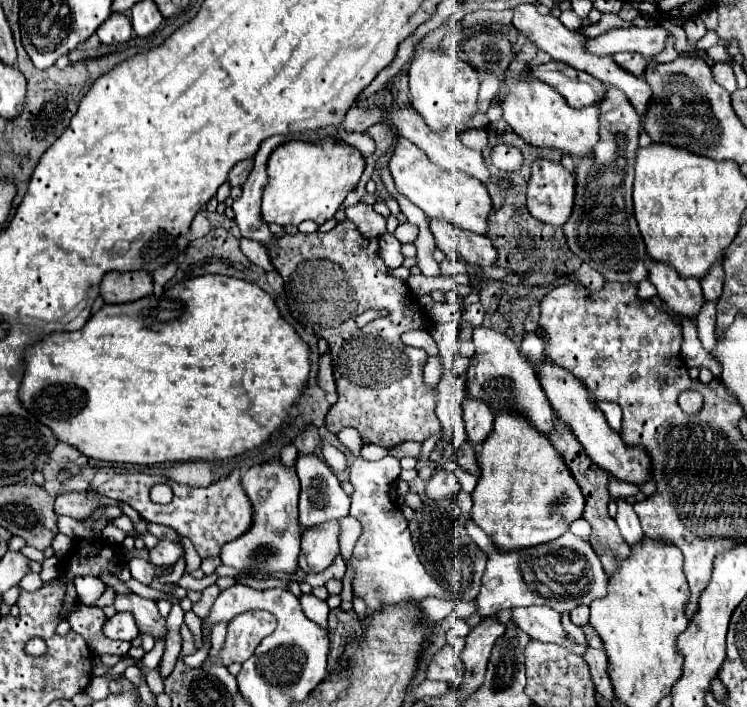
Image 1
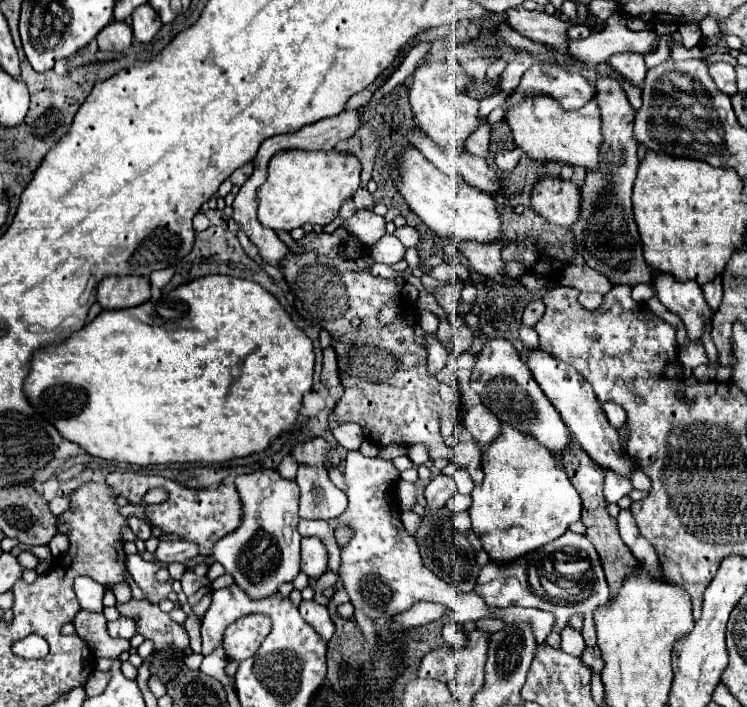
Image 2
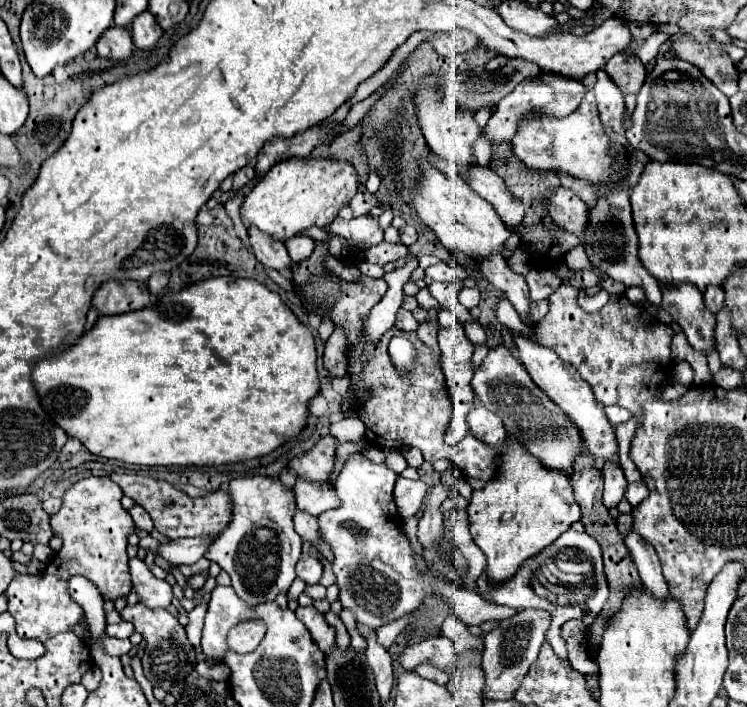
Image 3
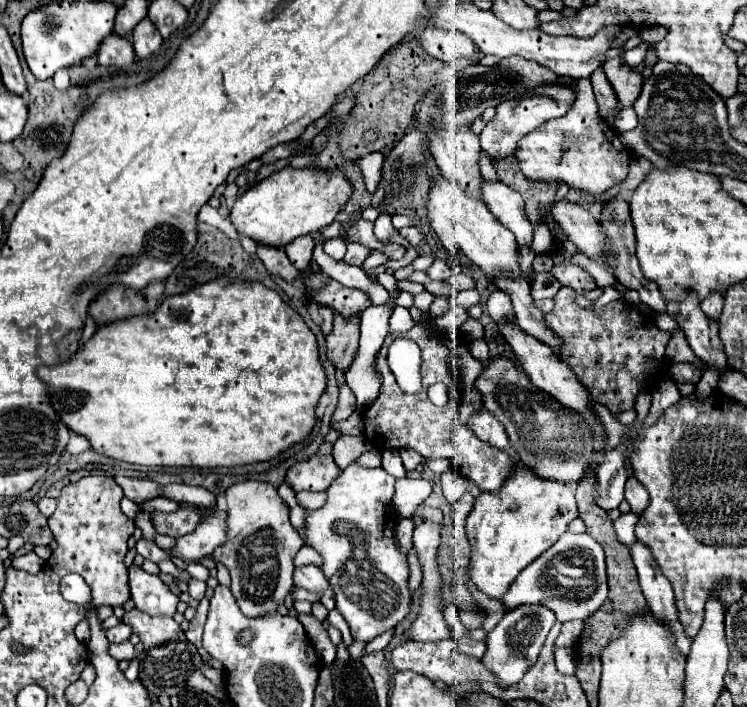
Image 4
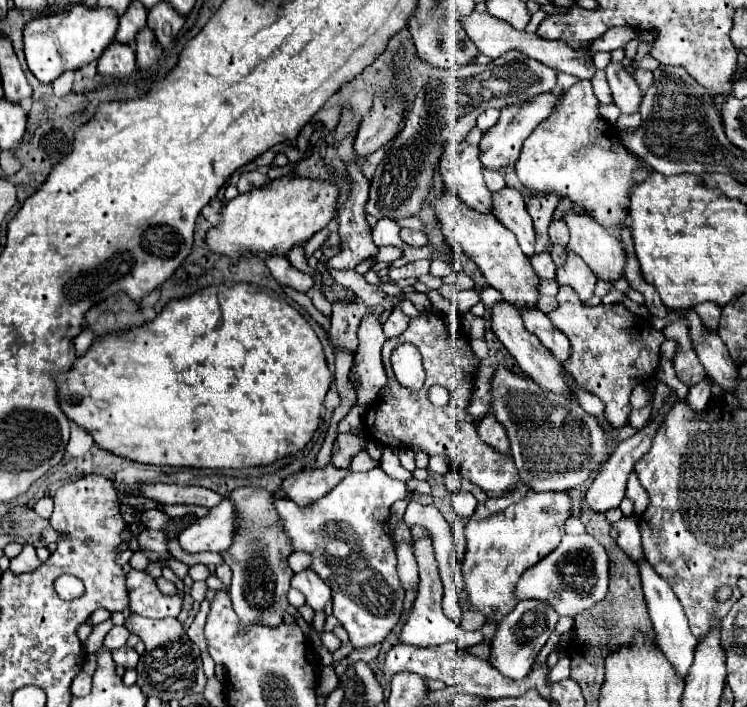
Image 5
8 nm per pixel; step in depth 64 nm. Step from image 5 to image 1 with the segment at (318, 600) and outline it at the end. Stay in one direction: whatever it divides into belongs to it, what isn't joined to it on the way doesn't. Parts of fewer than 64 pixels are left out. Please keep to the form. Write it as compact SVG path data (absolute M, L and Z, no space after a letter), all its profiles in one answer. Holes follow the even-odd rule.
M336 520L324 522L318 528L306 530L302 534L302 552L300 552L300 568L306 574L318 574L328 568L336 558L338 550L338 532L340 526Z

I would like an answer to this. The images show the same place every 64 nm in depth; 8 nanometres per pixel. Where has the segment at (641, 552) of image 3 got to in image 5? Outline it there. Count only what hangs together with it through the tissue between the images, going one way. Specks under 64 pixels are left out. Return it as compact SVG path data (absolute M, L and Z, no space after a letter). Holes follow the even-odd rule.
M648 562L640 564L640 576L642 576L642 588L644 588L644 598L646 598L646 604L648 604L650 620L652 620L654 634L656 634L656 640L654 640L656 648L672 664L674 672L684 680L686 674L688 674L688 668L692 666L694 652L696 652L696 646L698 646L700 640L692 636L692 632L688 628L688 618L686 618L686 614L682 610L682 604L678 602L676 594L672 592L670 584L664 578L660 578Z

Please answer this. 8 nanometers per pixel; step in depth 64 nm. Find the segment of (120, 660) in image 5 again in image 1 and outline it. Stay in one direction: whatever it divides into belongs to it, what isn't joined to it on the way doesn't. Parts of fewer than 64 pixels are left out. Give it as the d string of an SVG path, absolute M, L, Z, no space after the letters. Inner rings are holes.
M78 604L74 610L72 610L72 616L68 616L68 622L72 626L72 630L76 634L80 634L86 644L90 646L90 650L98 656L102 654L118 654L118 656L124 656L128 654L130 650L130 642L126 640L110 640L104 636L102 628L104 628L104 622L106 622L106 616L102 612L102 608L98 606L82 606Z

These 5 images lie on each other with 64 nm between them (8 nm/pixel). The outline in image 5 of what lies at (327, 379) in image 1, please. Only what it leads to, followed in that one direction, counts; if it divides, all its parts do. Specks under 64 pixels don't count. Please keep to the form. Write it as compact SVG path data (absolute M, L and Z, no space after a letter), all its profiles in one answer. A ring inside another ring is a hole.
M336 300L332 302L332 328L328 332L332 346L344 346L348 350L358 348L358 324L364 314L382 314L384 306L366 306L360 300Z

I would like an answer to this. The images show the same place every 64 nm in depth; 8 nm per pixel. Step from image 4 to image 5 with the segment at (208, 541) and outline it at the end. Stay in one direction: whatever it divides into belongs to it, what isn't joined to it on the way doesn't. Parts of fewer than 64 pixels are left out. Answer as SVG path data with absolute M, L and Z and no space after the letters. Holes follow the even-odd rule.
M222 500L208 516L198 518L192 526L178 534L184 552L226 552L238 532L238 514L230 500Z

